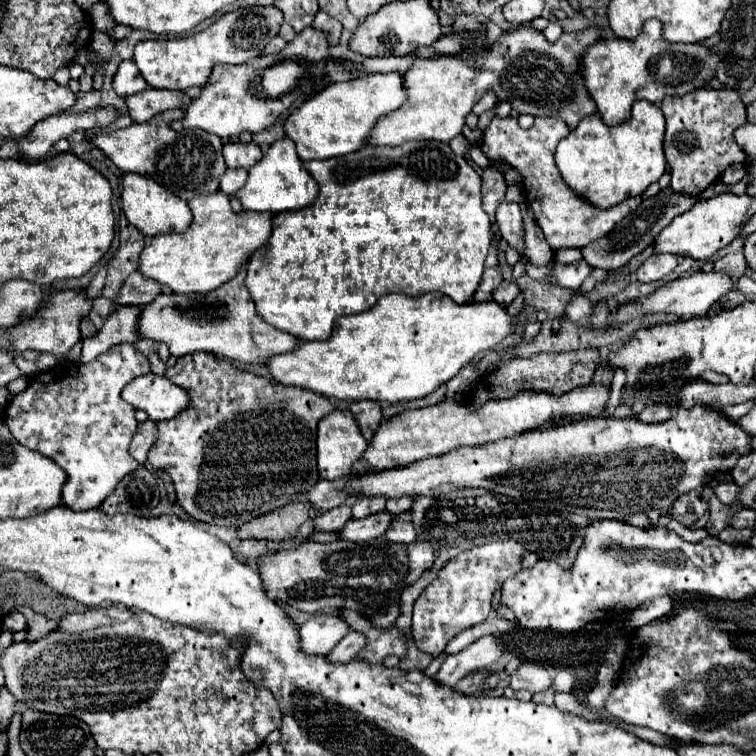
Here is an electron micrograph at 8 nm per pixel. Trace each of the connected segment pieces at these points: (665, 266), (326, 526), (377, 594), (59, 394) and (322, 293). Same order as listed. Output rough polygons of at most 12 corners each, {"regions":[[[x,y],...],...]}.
{"regions":[[[654,254],[634,274],[638,282],[654,282],[670,274],[678,258]],[[342,504],[314,520],[324,532],[340,530],[352,518],[350,506]],[[304,542],[258,556],[266,594],[302,612],[400,616],[404,544]],[[116,344],[32,376],[4,408],[64,468],[62,502],[98,508],[138,428],[120,398],[150,362]],[[446,142],[306,162],[246,262],[326,340],[380,296],[472,300],[492,226]]]}

